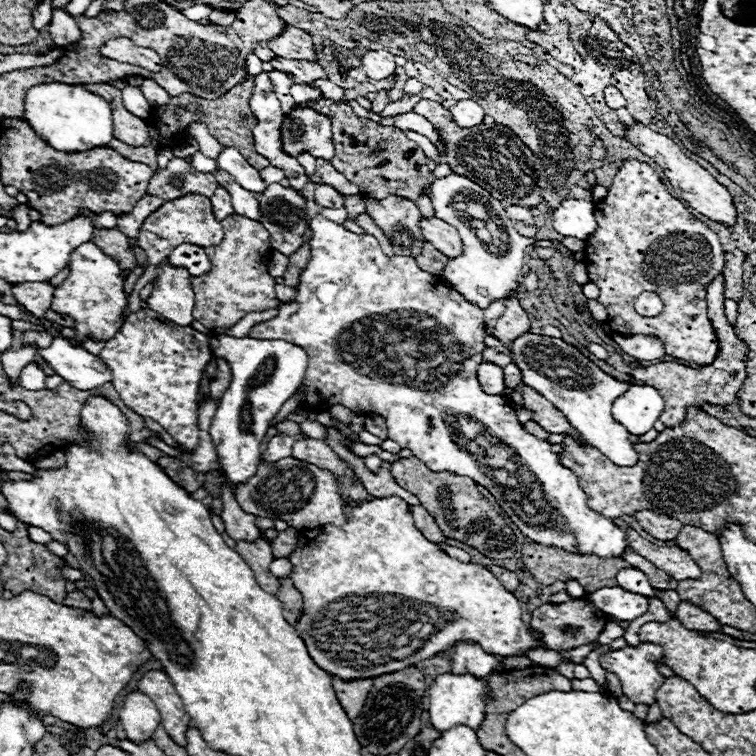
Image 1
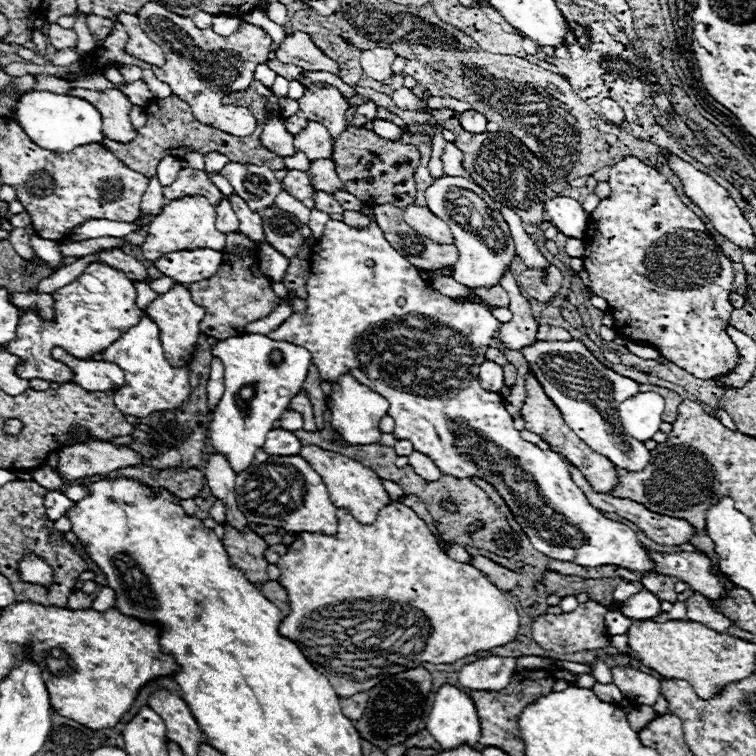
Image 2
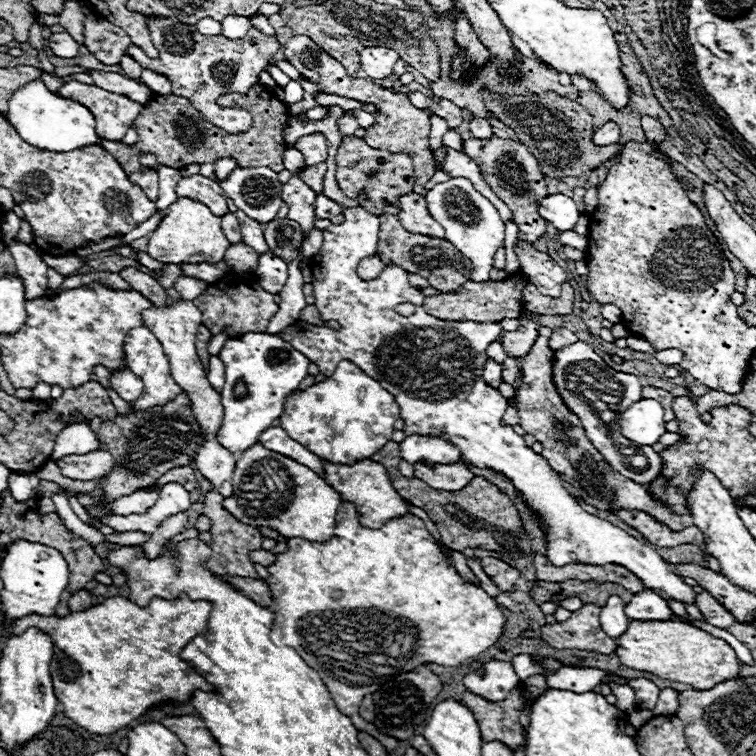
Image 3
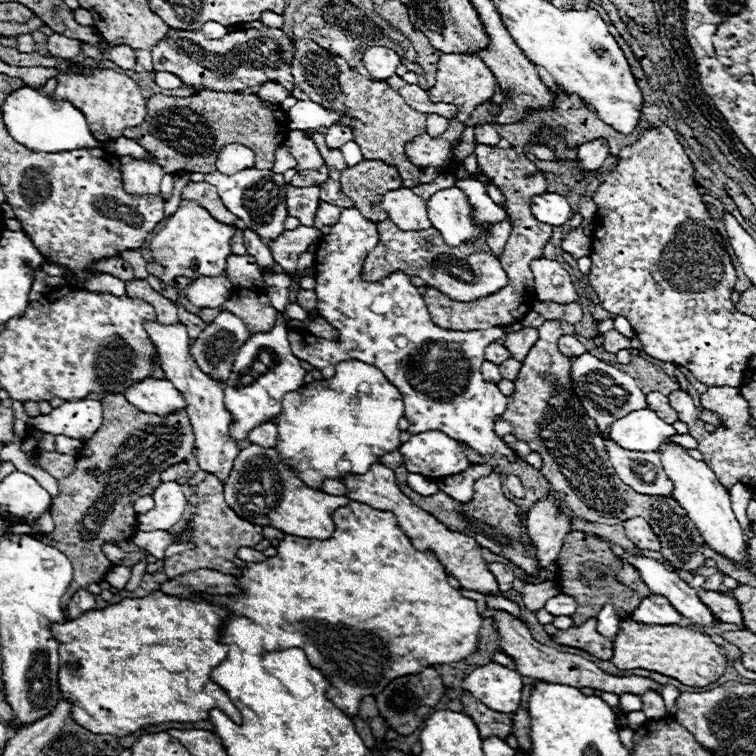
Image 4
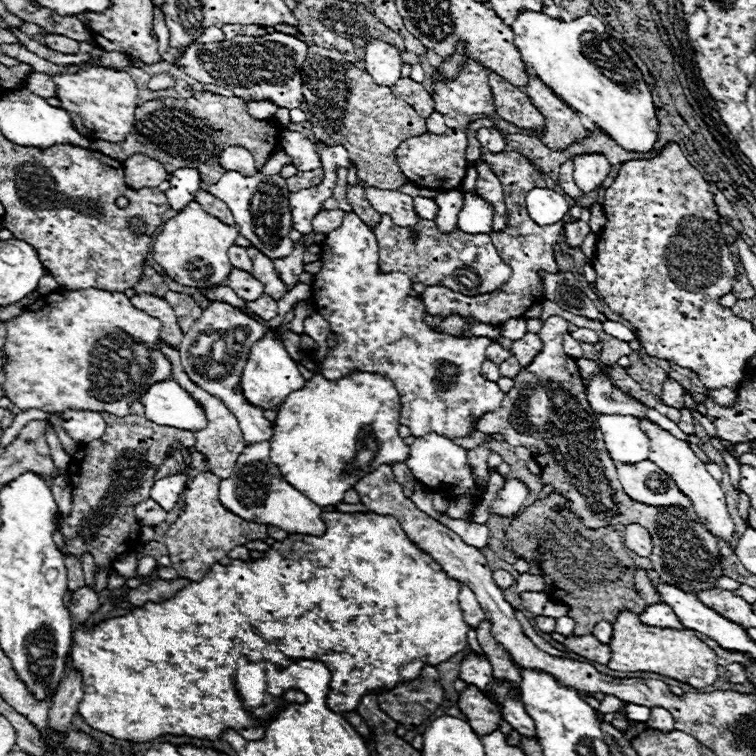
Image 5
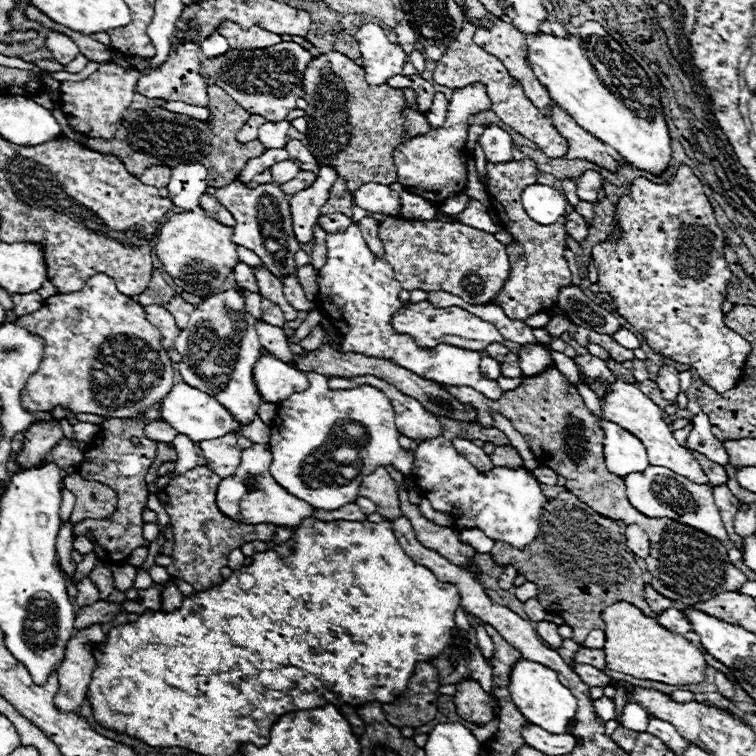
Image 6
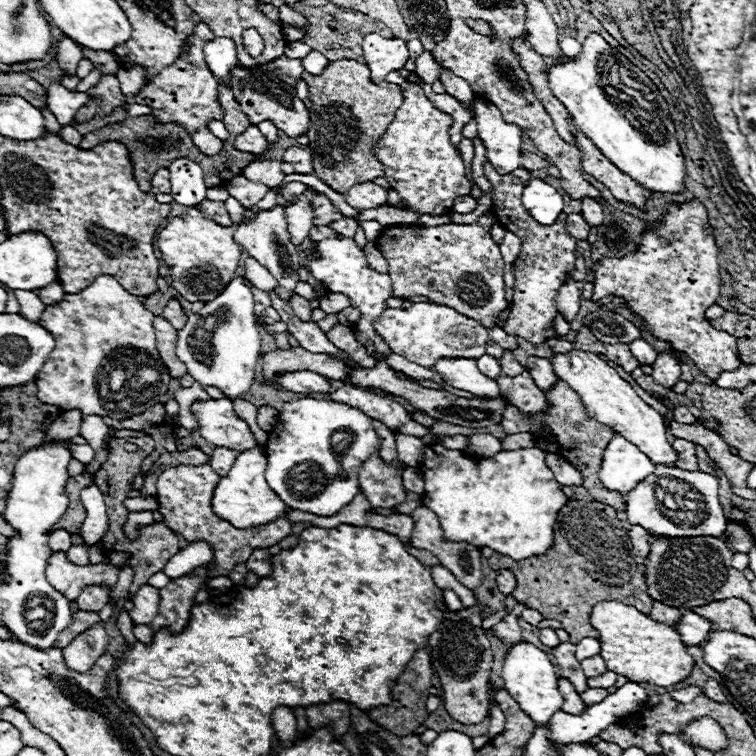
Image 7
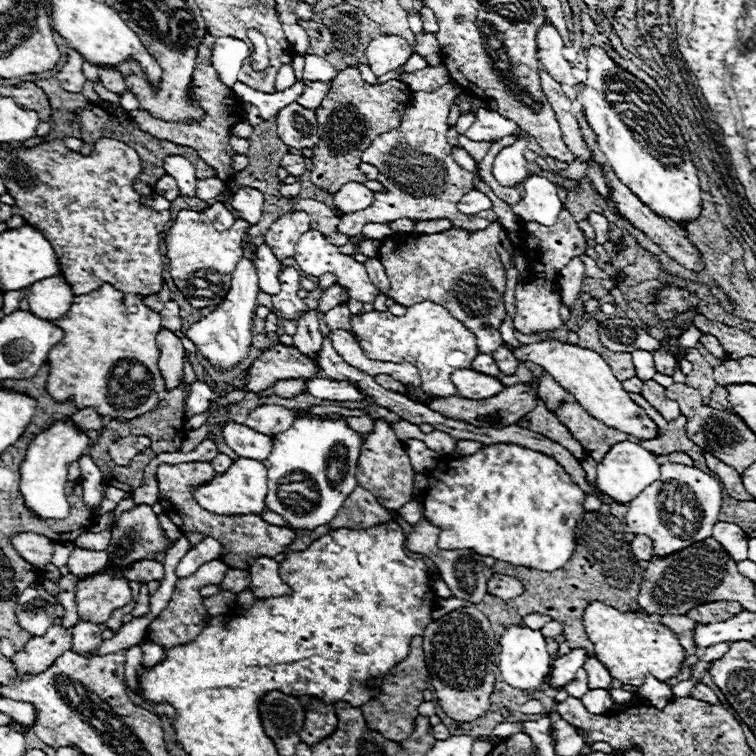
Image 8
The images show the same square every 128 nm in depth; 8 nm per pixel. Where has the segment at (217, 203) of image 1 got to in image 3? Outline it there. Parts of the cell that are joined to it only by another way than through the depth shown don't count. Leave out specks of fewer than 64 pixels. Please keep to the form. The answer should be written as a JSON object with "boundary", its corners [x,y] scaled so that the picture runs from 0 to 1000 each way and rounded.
{"boundary":[[[302,280],[302,286],[294,286],[294,307],[302,312],[304,323],[315,323],[320,320],[320,312],[317,312],[317,296],[312,291],[312,286],[307,280]]]}

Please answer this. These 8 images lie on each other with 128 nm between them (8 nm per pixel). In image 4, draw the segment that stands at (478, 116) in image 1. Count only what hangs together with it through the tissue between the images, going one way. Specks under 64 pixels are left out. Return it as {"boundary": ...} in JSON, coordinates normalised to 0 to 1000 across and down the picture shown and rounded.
{"boundary":[[[632,164],[627,169],[627,180],[630,180],[630,188],[635,188],[635,190],[659,190],[661,188],[661,180],[651,164]]]}

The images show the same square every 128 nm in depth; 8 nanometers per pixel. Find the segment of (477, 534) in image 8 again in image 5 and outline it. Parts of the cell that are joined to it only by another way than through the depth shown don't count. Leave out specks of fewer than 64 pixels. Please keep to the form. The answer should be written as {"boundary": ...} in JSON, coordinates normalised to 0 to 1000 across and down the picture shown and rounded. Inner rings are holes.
{"boundary":[[[574,571],[550,579],[550,585],[542,590],[542,603],[537,608],[545,630],[563,643],[569,651],[585,653],[590,661],[608,659],[608,656],[622,656],[627,664],[635,664],[643,653],[643,648],[632,646],[627,632],[624,632],[624,619],[616,606],[616,595],[603,590],[595,579],[579,577]],[[669,635],[664,648],[659,651],[659,659],[653,661],[653,667],[648,669],[648,680],[651,683],[667,683],[667,685],[677,685],[688,669],[693,667],[693,661],[698,659],[701,648],[690,635]]]}

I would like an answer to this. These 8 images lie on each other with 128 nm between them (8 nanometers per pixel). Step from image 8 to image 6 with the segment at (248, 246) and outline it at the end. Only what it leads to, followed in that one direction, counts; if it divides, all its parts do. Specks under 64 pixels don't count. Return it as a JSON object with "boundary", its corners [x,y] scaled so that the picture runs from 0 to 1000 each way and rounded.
{"boundary":[[[307,381],[278,394],[270,394],[251,418],[246,437],[238,437],[233,447],[233,463],[238,466],[238,495],[254,513],[265,513],[296,534],[320,561],[328,561],[347,534],[339,516],[333,489],[344,474],[344,450],[336,421],[325,413],[323,392]]]}

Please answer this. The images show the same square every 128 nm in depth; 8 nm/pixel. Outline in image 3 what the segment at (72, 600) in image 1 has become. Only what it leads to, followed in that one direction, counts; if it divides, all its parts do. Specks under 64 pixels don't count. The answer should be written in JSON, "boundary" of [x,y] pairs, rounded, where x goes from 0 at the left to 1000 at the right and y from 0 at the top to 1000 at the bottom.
{"boundary":[[[106,780],[101,783],[93,794],[90,794],[90,804],[93,810],[106,810],[106,807],[116,807],[122,802],[122,788],[116,780]]]}

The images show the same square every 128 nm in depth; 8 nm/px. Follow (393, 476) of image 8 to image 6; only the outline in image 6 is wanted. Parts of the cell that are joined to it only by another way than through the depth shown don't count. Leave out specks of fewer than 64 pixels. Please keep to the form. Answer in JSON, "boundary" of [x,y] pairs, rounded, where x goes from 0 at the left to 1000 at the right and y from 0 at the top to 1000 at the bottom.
{"boundary":[[[497,619],[492,627],[481,630],[476,640],[476,656],[492,661],[500,672],[497,677],[513,688],[532,683],[526,667],[526,646],[508,619]]]}

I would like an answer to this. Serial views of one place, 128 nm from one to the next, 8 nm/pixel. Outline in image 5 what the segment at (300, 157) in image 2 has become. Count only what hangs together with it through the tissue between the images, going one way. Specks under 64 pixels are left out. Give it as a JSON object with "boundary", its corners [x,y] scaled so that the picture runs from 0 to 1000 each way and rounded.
{"boundary":[[[373,198],[373,201],[362,204],[362,206],[349,217],[349,222],[344,222],[344,228],[349,228],[349,233],[362,233],[362,230],[370,228],[370,222],[373,222],[376,217],[386,217],[386,212],[384,212],[384,206]]]}

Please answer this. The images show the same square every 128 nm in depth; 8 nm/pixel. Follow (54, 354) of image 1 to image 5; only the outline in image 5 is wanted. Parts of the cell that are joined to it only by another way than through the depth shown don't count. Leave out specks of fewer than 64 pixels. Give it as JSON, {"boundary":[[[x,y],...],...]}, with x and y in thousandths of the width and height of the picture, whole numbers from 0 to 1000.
{"boundary":[[[230,503],[206,505],[188,526],[193,553],[238,569],[259,571],[272,561],[270,540]]]}

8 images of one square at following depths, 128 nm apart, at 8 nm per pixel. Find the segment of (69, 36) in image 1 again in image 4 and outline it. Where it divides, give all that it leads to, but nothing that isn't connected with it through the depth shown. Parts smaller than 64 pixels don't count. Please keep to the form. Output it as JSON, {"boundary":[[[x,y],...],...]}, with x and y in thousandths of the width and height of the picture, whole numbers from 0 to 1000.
{"boundary":[[[71,42],[69,48],[63,48],[63,69],[69,74],[74,74],[74,77],[93,79],[93,77],[98,77],[98,74],[106,71],[106,56]]]}

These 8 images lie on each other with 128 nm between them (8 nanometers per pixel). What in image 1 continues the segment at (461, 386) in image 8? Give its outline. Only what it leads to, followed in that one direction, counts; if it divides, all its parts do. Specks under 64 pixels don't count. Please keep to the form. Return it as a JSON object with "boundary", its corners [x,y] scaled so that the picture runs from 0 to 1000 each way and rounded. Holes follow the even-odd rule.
{"boundary":[[[415,286],[410,294],[410,302],[415,307],[413,317],[410,317],[410,347],[405,352],[405,357],[397,365],[397,376],[394,376],[394,389],[392,397],[384,402],[370,402],[370,415],[354,426],[339,429],[331,439],[333,447],[347,447],[347,450],[381,450],[384,455],[392,455],[397,460],[402,460],[407,466],[407,489],[405,489],[405,540],[418,542],[418,545],[431,545],[437,537],[442,534],[452,534],[458,540],[479,540],[484,548],[500,548],[511,553],[513,561],[513,579],[524,582],[532,593],[542,593],[545,601],[550,606],[556,606],[561,614],[566,614],[566,619],[571,619],[574,624],[598,624],[598,627],[608,627],[608,630],[619,630],[624,632],[630,640],[638,640],[643,648],[648,648],[648,653],[661,664],[664,675],[677,685],[677,690],[688,698],[688,704],[701,712],[709,720],[720,720],[720,722],[730,722],[730,725],[741,725],[741,728],[751,728],[751,730],[762,730],[762,733],[786,733],[786,735],[817,735],[823,738],[831,717],[828,717],[828,704],[820,701],[807,685],[799,685],[794,680],[788,680],[786,675],[778,672],[778,656],[770,651],[765,632],[757,627],[757,622],[746,619],[741,614],[738,601],[733,601],[728,595],[728,587],[722,582],[706,579],[704,574],[698,574],[690,561],[683,553],[683,542],[675,537],[675,532],[667,524],[651,524],[643,521],[635,513],[635,505],[630,500],[630,487],[638,479],[638,463],[640,463],[640,444],[643,444],[643,434],[640,434],[640,410],[630,407],[630,402],[614,397],[614,392],[608,392],[603,384],[593,381],[585,376],[582,368],[561,360],[553,354],[550,344],[542,339],[511,339],[500,323],[500,317],[492,310],[468,310],[452,302],[452,296],[444,296],[439,291],[431,291],[426,286]],[[474,492],[495,492],[495,500],[479,497]]]}

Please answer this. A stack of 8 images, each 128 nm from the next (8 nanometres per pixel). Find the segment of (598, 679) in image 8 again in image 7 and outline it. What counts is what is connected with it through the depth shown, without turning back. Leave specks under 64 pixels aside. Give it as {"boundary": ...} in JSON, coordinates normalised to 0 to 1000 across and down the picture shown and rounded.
{"boundary":[[[783,868],[778,873],[770,873],[767,881],[770,881],[770,886],[772,886],[772,892],[778,897],[786,897],[786,894],[794,894],[794,892],[802,889],[802,878],[799,878],[799,873],[794,868]]]}

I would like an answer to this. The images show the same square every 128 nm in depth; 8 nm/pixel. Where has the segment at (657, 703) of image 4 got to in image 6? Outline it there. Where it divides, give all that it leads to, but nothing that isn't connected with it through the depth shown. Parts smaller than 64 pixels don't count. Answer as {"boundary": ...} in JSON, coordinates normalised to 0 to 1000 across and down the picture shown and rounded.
{"boundary":[[[860,950],[857,968],[862,974],[878,979],[878,984],[884,984],[884,989],[889,989],[889,995],[905,995],[905,989],[910,989],[910,984],[913,984],[894,968],[894,963],[886,955],[878,955],[873,950]]]}

